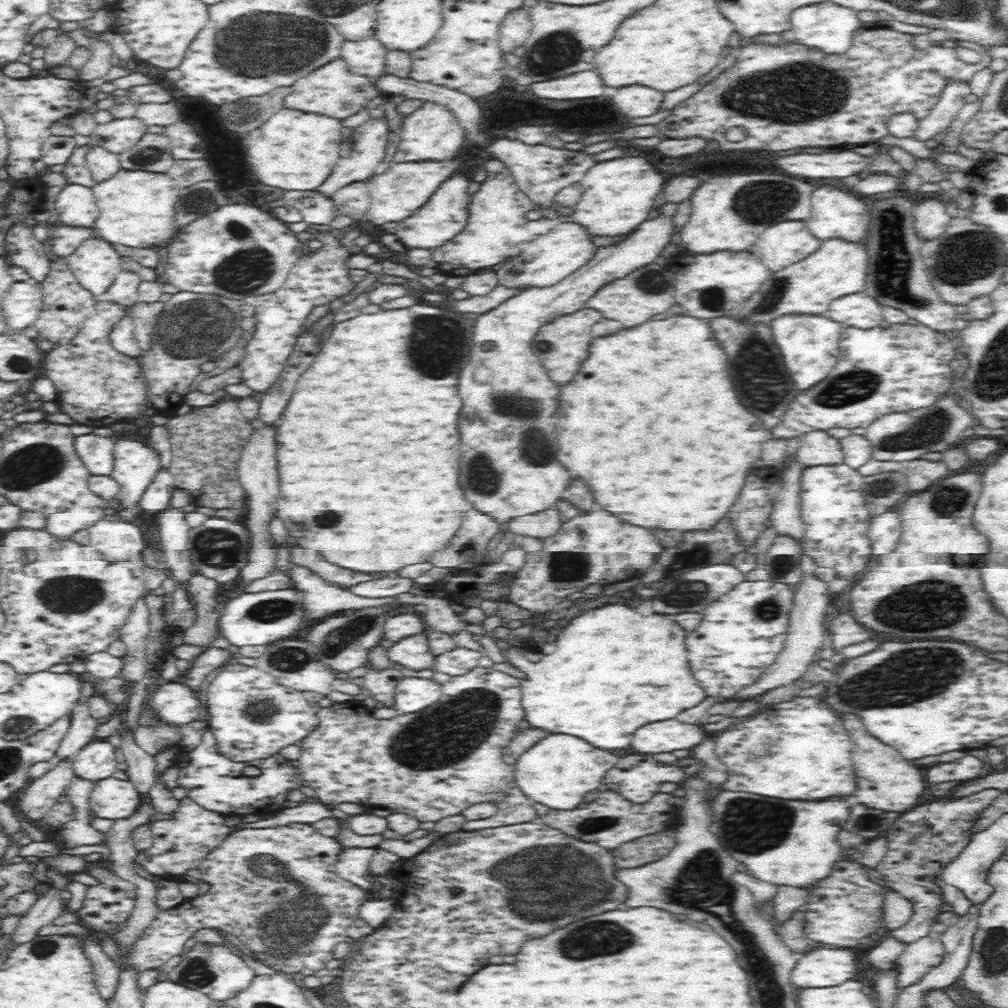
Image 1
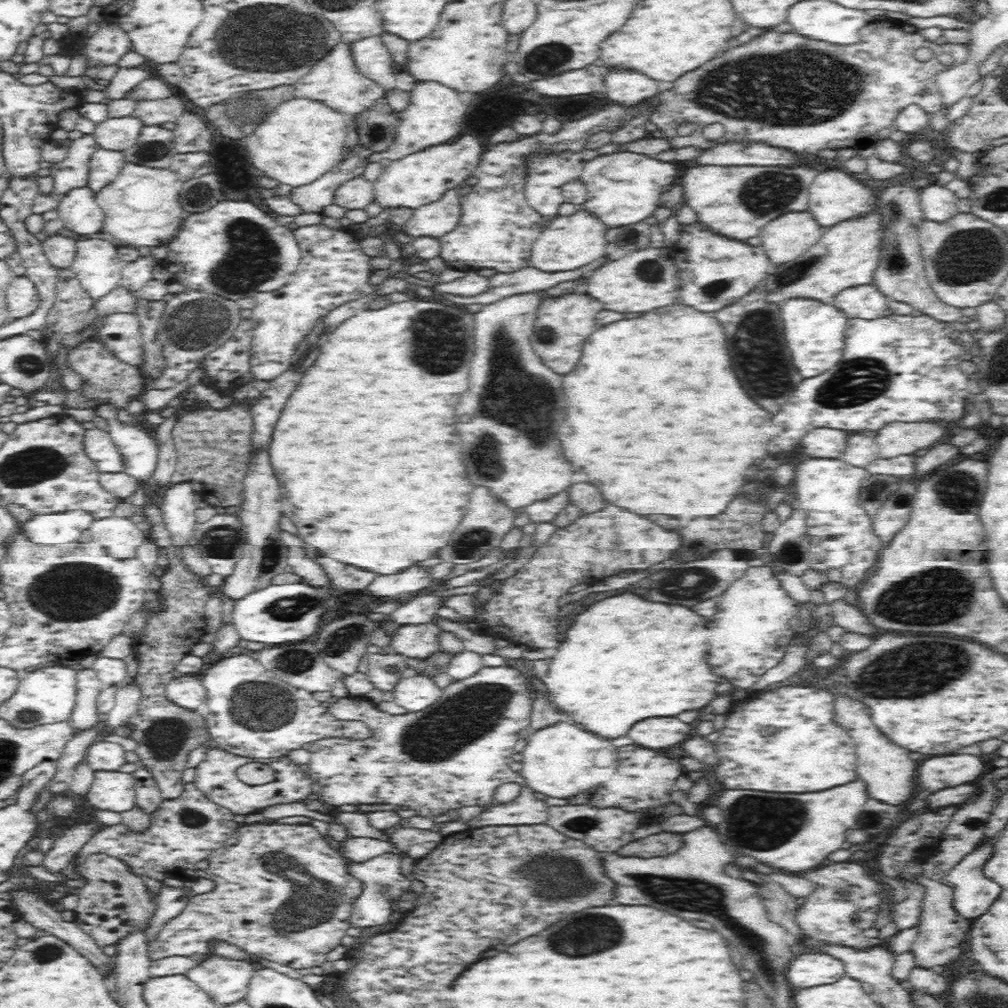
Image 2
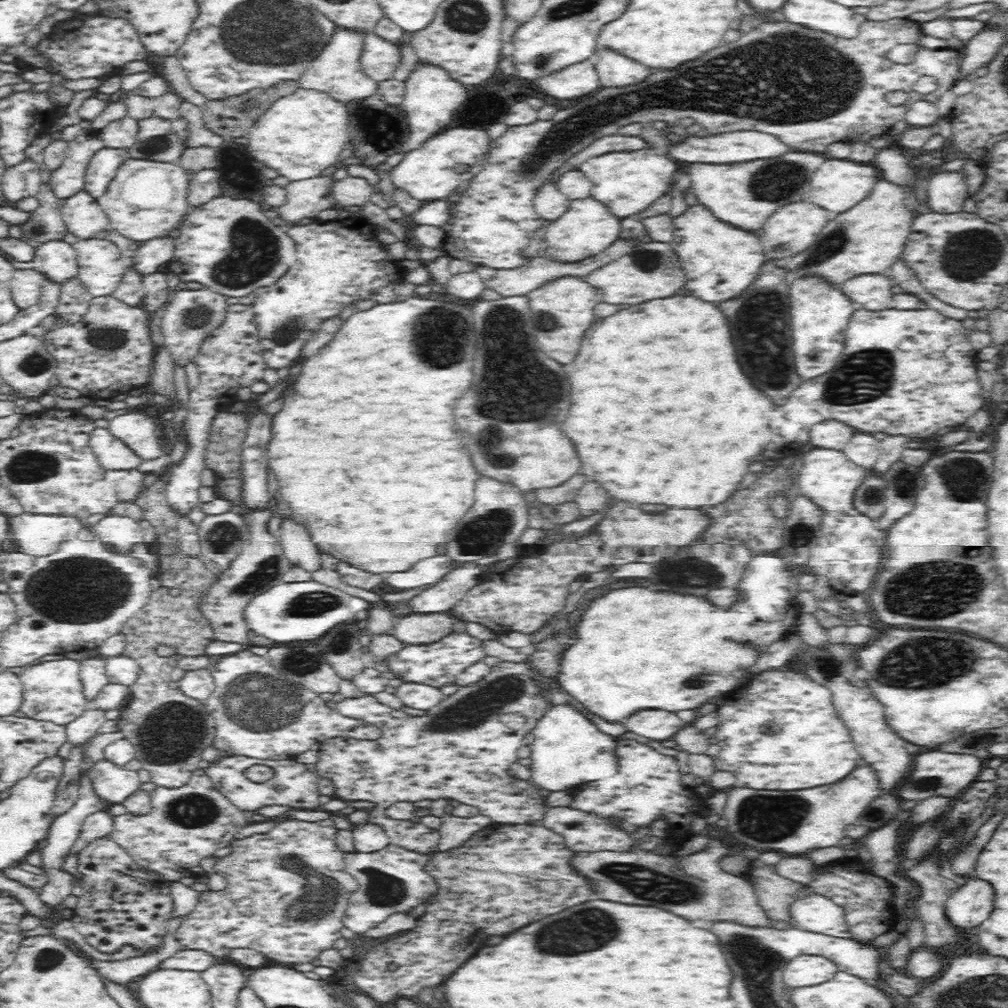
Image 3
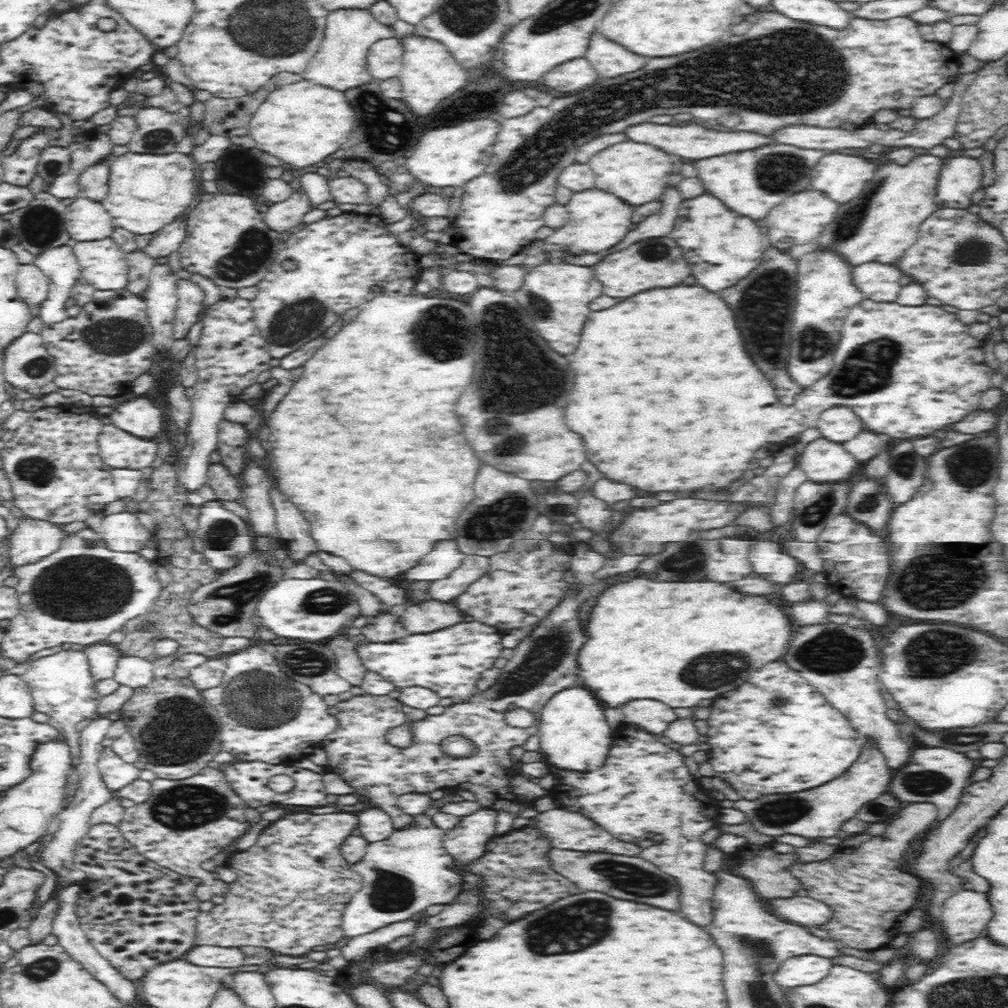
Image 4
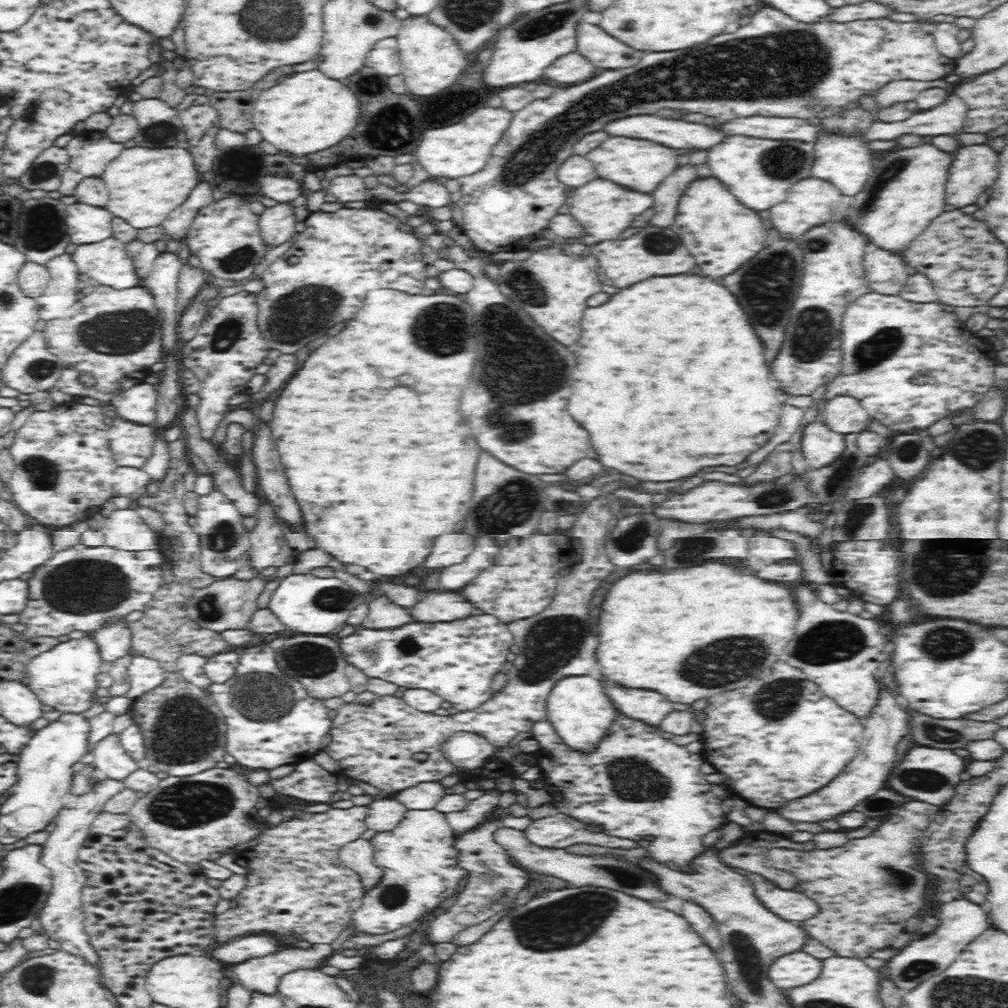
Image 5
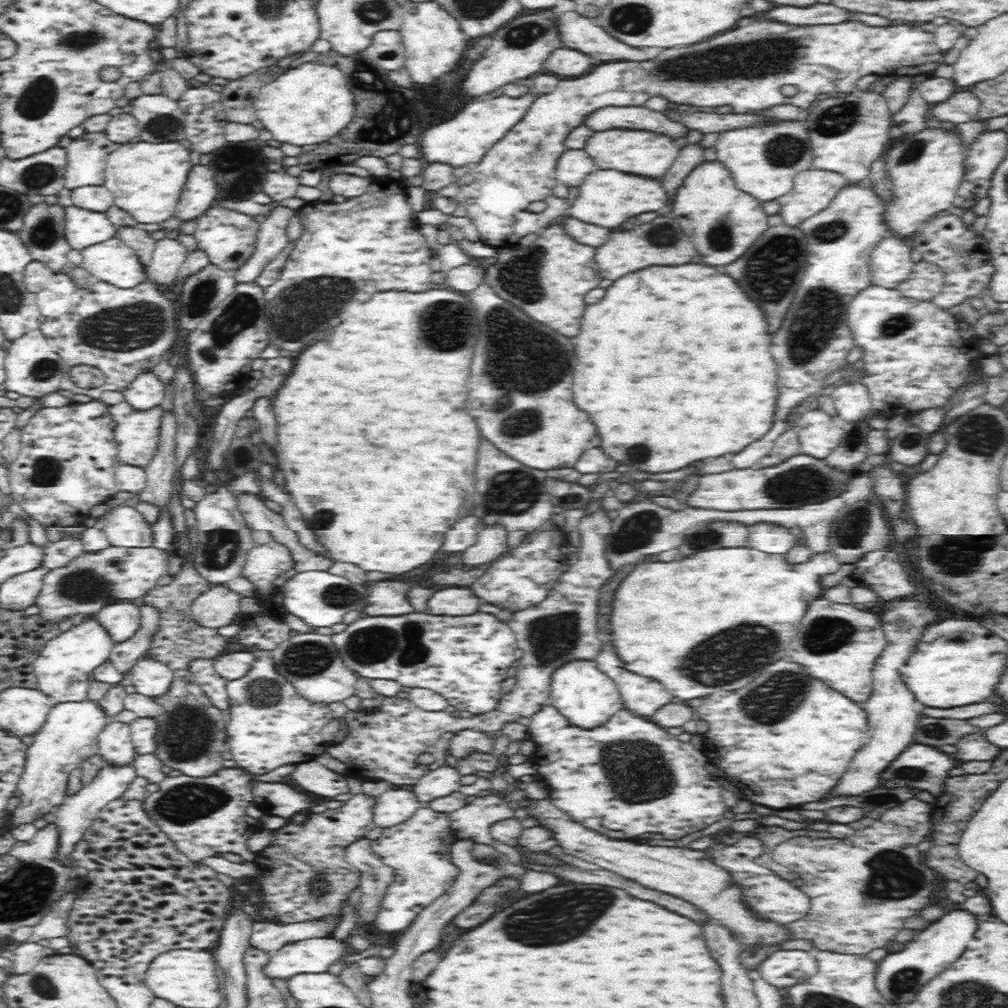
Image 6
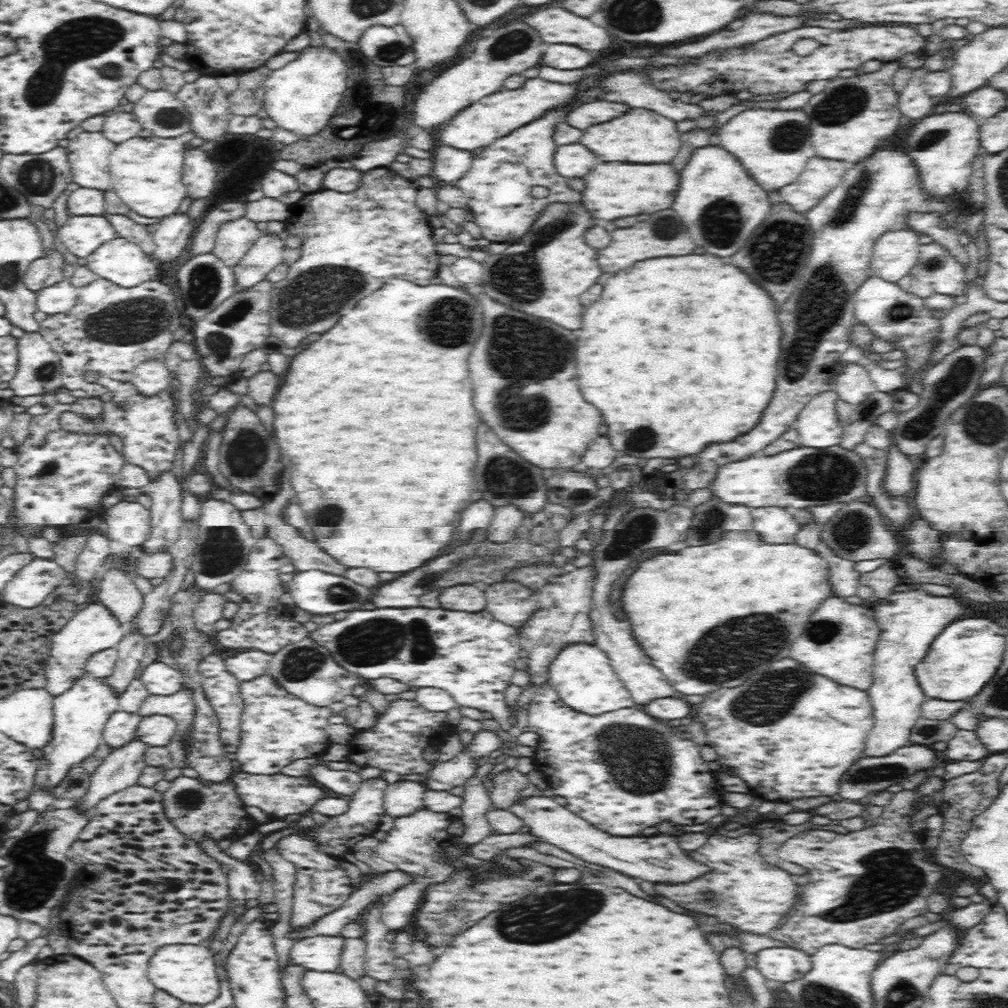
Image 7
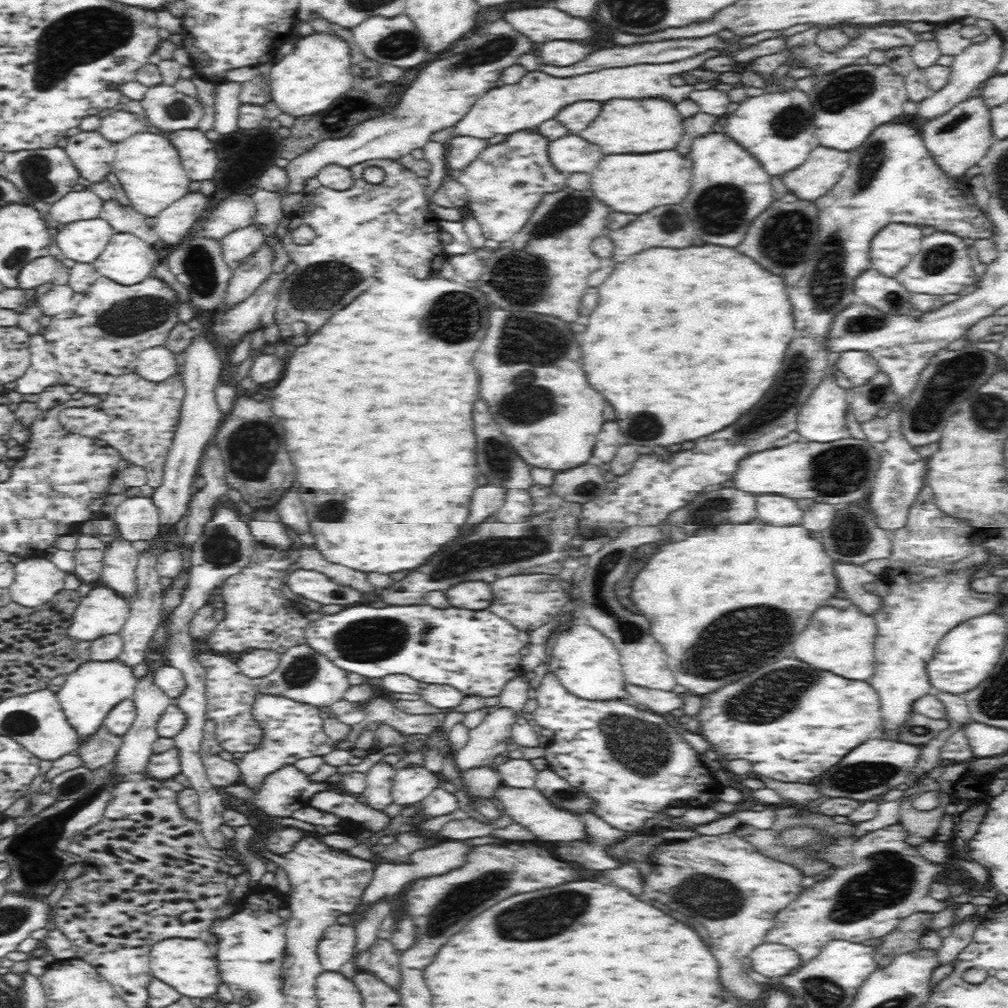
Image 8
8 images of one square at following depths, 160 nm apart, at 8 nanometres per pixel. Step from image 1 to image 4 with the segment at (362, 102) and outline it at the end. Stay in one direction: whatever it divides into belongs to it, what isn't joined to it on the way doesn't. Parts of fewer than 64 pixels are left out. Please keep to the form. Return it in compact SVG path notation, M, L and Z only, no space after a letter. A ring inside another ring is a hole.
M368 10L328 12L328 28L325 28L324 42L317 49L316 56L307 62L302 78L309 83L338 92L370 84L375 78L367 69L367 52L377 40L394 36L398 36L394 29L382 26Z

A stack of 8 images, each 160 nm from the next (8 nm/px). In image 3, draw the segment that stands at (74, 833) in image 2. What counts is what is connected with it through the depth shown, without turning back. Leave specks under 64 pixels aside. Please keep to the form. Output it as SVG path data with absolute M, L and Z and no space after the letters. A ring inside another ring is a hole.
M99 811L90 814L84 819L78 838L74 841L67 854L78 856L80 852L83 852L84 848L88 847L88 844L107 837L112 830L112 825L113 816L110 812Z

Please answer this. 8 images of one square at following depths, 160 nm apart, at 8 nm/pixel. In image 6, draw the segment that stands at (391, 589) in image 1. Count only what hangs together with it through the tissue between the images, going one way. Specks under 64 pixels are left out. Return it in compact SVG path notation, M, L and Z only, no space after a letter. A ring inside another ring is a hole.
M462 518L454 524L452 530L448 530L444 534L444 542L442 542L442 548L440 552L442 554L460 554L468 550L470 546L474 546L477 542L477 534L484 528L484 524L476 518Z

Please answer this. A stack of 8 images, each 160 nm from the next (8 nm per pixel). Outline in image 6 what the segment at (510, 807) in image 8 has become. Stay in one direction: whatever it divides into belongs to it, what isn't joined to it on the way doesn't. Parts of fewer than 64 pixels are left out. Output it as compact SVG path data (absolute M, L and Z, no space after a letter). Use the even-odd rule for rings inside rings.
M550 799L538 800L527 808L528 816L536 817L538 824L550 827L556 833L556 839L562 850L572 856L577 856L602 866L604 870L612 870L616 874L622 874L626 878L636 880L638 884L668 892L670 896L682 898L690 904L694 904L700 911L710 916L710 919L718 920L718 923L729 930L734 943L744 946L737 954L741 967L748 972L759 970L760 964L774 952L782 950L782 944L792 941L792 931L786 925L774 920L762 919L758 913L748 907L744 901L744 889L740 883L733 880L732 875L715 863L714 857L702 850L682 850L682 848L662 848L662 846L642 846L632 842L616 842L608 840L604 836L598 836L596 832L572 822L569 816L564 816Z

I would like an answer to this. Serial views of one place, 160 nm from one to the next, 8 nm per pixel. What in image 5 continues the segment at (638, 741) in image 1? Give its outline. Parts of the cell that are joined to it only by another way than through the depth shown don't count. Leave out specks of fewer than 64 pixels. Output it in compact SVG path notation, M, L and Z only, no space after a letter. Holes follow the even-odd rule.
M604 684L606 695L612 701L613 707L624 716L642 720L650 726L660 726L673 711L672 702L662 694L651 691L634 689L620 689Z

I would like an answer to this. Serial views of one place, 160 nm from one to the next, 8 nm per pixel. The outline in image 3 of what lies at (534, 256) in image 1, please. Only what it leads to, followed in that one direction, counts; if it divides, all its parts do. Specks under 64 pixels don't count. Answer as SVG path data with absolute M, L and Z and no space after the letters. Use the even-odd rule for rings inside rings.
M592 198L569 201L567 212L559 219L550 221L544 236L545 248L552 248L558 262L576 263L596 256L609 248L621 232L621 219L612 217L610 211Z

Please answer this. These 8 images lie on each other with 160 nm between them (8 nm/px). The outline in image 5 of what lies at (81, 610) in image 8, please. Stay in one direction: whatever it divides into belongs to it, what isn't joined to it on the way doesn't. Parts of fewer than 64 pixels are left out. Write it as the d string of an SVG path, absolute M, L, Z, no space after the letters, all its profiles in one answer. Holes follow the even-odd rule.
M92 636L78 639L62 639L55 647L36 656L27 665L24 682L38 698L40 705L54 708L61 714L84 714L97 700L96 676L103 670L98 647Z

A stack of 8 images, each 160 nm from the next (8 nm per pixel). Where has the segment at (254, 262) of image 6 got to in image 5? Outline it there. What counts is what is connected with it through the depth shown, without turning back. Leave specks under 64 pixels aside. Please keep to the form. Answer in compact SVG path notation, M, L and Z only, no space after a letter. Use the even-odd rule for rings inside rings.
M279 203L272 208L266 208L259 216L262 239L272 248L292 240L292 236L296 234L294 206L288 203Z

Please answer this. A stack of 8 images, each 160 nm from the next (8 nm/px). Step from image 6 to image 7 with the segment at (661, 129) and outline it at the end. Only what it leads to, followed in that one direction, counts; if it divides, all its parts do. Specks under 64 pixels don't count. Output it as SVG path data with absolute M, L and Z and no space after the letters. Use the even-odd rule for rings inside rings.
M602 99L582 104L580 108L572 110L563 122L584 131L596 124L604 124L604 122L610 122L614 118L620 118L628 112L632 112L632 107L628 104Z

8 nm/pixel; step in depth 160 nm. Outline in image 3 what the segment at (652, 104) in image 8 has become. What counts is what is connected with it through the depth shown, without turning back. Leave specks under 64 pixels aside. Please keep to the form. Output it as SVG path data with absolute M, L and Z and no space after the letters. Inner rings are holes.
M653 149L636 152L608 152L589 158L580 164L579 170L592 183L591 198L604 205L612 217L628 218L644 212L655 200L667 193L678 166L668 155L656 155Z

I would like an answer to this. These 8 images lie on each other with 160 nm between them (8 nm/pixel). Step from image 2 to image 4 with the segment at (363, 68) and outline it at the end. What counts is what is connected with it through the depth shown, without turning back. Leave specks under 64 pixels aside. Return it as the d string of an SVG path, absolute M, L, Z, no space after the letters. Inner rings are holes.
M399 36L377 40L367 52L368 72L378 81L400 76L403 54Z

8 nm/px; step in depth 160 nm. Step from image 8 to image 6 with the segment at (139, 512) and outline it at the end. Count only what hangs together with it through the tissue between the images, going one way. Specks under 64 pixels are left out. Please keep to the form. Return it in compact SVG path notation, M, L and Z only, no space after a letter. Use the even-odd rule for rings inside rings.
M122 505L104 515L106 525L103 531L108 535L107 541L112 546L130 548L148 548L153 544L151 524L134 508Z

